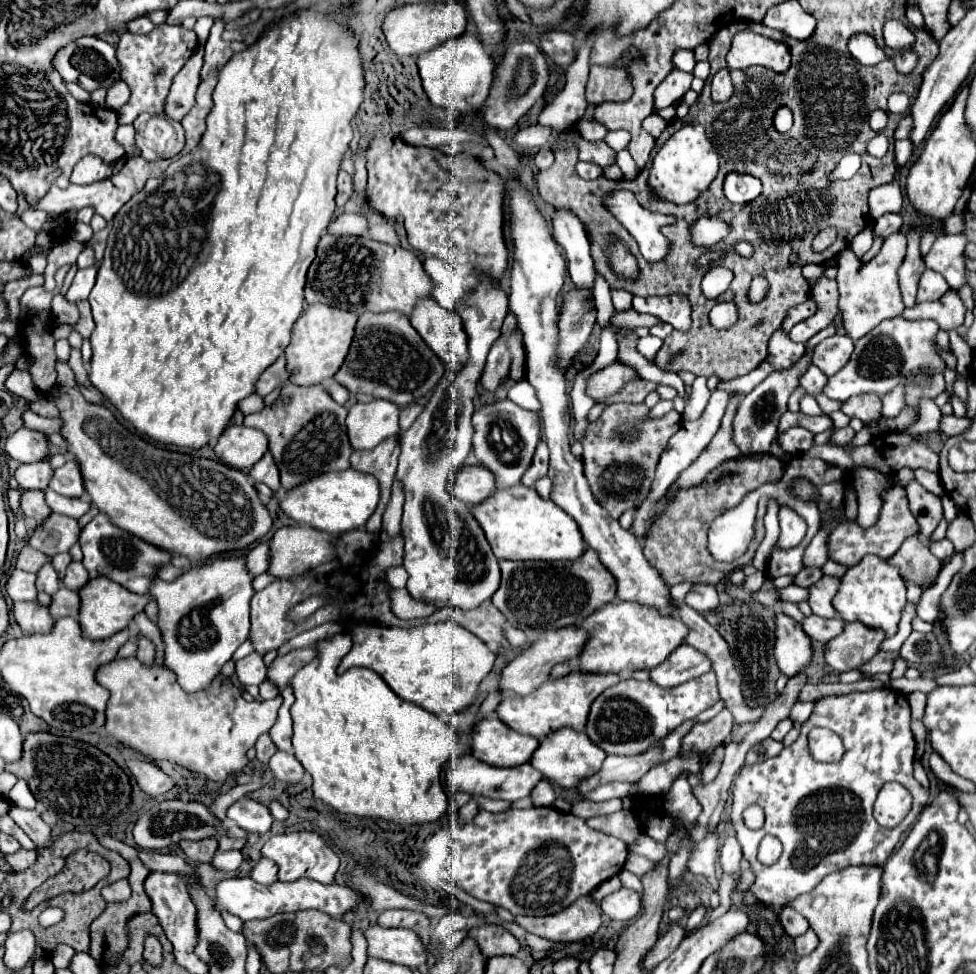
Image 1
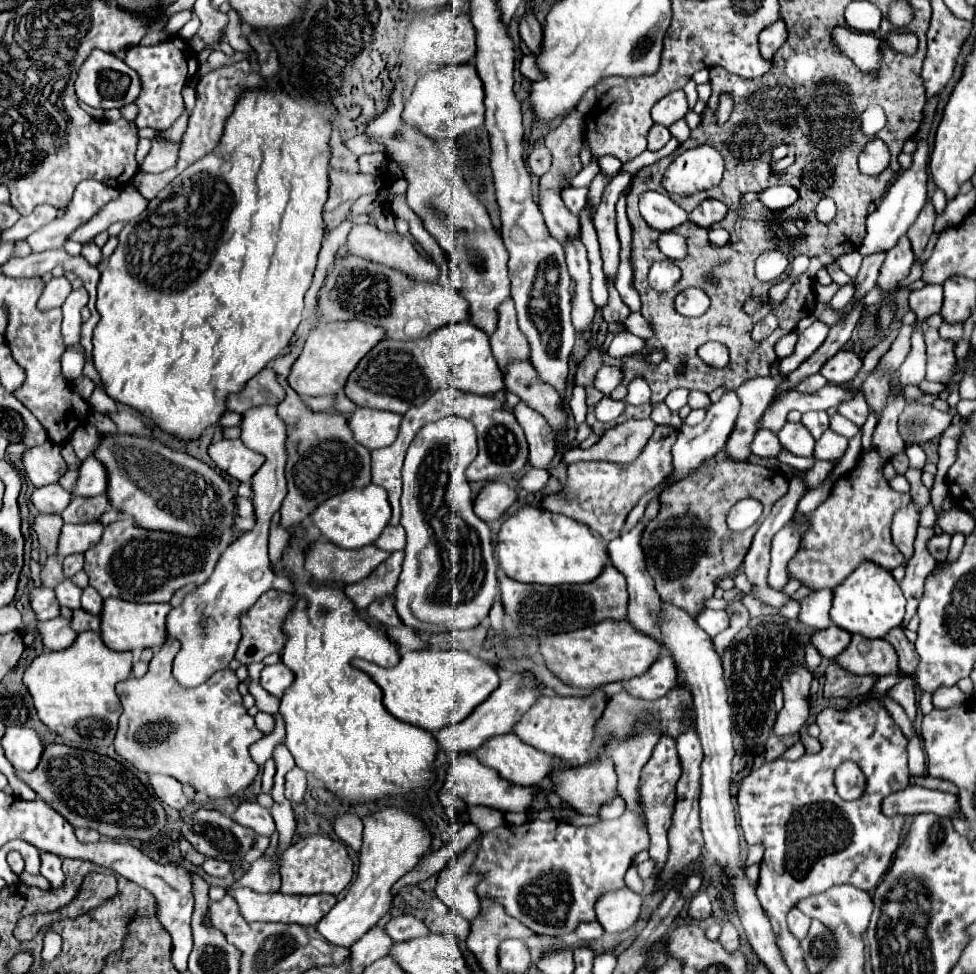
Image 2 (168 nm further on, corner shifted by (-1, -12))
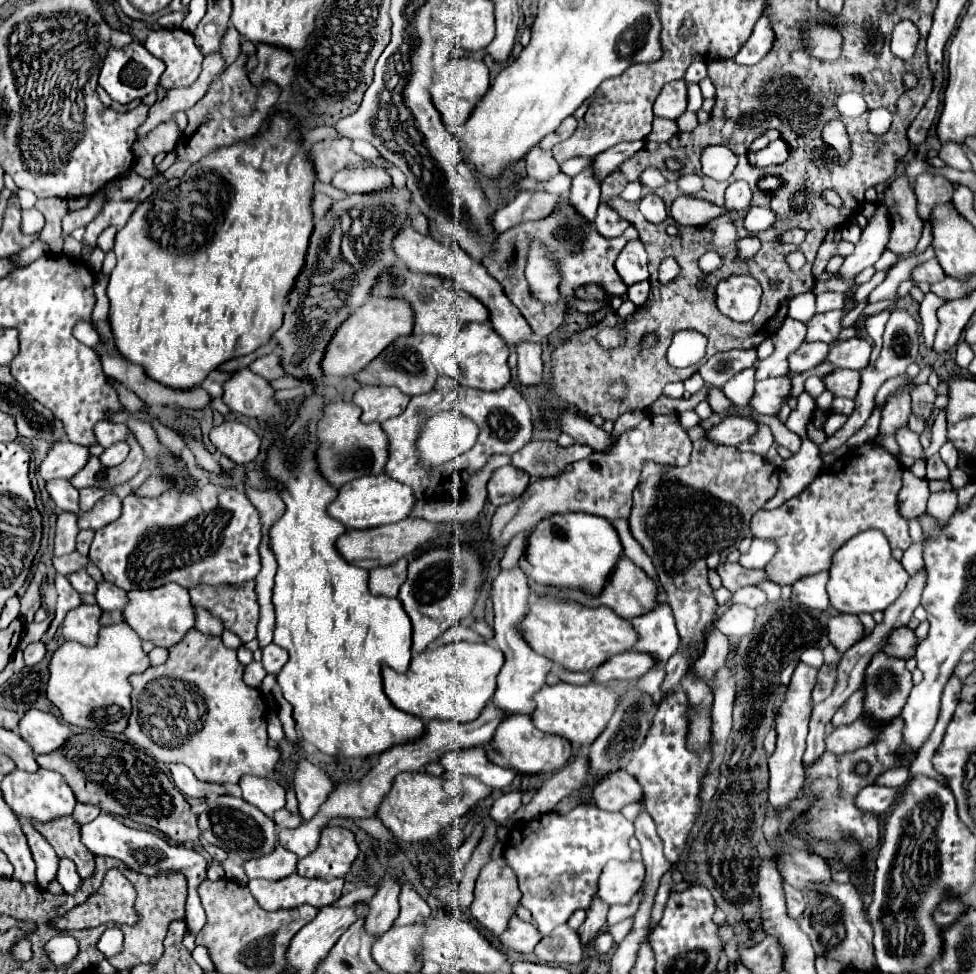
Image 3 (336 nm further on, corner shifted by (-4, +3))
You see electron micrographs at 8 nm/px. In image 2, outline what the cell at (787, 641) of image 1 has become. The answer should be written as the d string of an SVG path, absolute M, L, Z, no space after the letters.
M796 665L790 673L782 677L784 707L778 713L774 733L798 733L808 719L808 693L810 693L812 673L806 665Z

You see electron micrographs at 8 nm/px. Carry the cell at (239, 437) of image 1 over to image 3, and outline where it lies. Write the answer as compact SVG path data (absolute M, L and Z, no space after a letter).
M233 420L213 428L209 438L221 454L225 454L237 464L247 464L255 460L261 448L261 438L249 426Z

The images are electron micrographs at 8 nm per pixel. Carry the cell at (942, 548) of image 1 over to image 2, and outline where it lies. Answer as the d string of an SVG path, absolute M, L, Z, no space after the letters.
M948 533L934 535L934 537L928 541L928 551L930 551L932 557L938 559L938 561L944 561L944 559L946 559L948 547L950 547L950 535L948 535Z

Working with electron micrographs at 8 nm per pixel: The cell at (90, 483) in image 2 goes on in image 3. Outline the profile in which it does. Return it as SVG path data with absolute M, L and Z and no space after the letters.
M117 442L117 444L113 444L111 448L107 448L101 456L99 456L99 460L103 460L103 464L107 464L107 466L117 466L117 464L121 464L125 458L127 458L127 454L129 454L129 444L127 442Z

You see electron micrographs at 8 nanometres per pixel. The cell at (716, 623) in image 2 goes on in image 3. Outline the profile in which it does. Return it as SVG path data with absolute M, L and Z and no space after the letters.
M737 604L735 608L729 608L719 620L717 620L717 630L723 632L725 636L747 636L755 628L755 610Z

